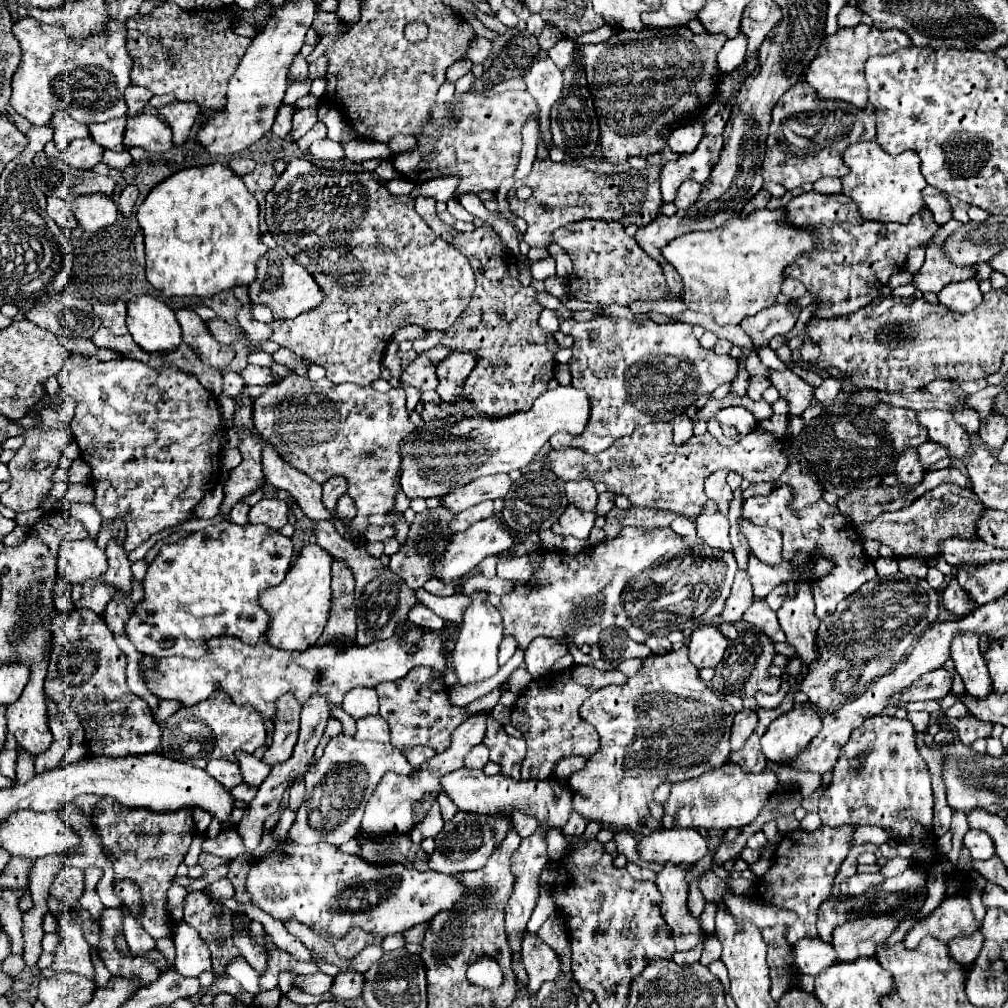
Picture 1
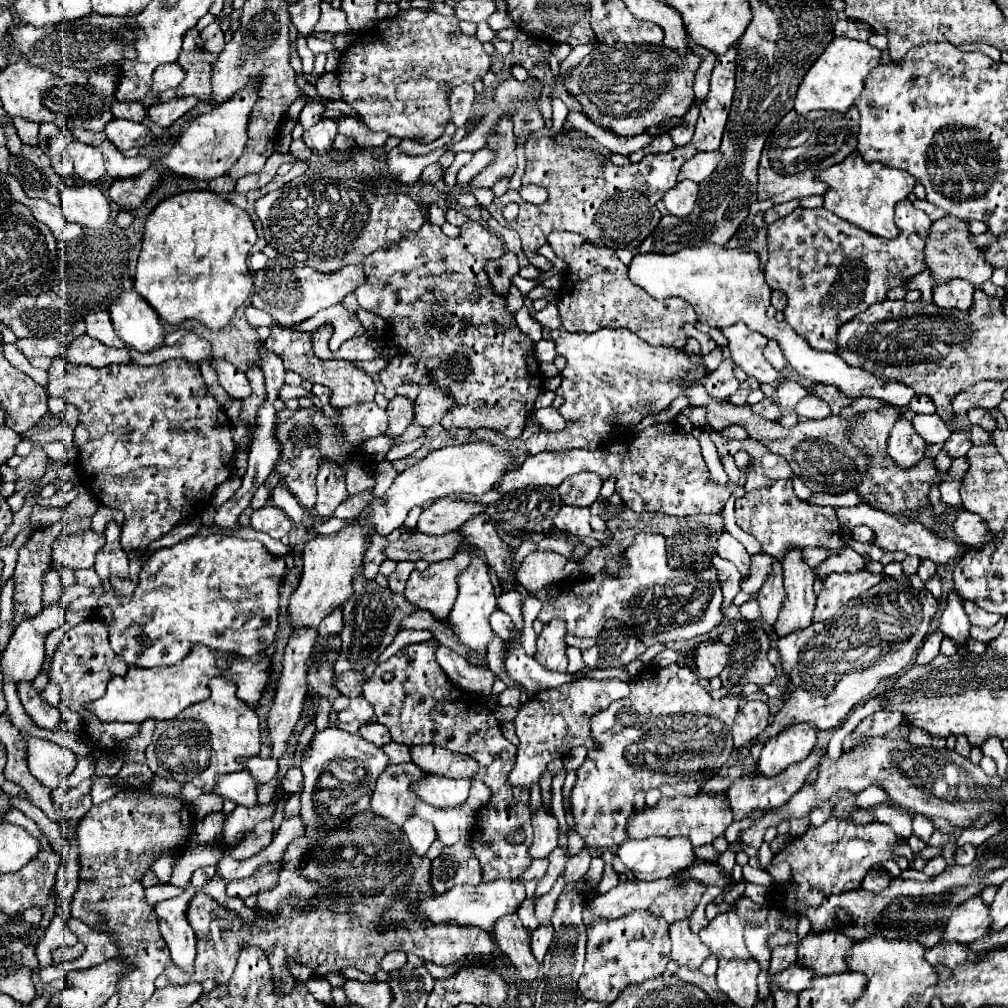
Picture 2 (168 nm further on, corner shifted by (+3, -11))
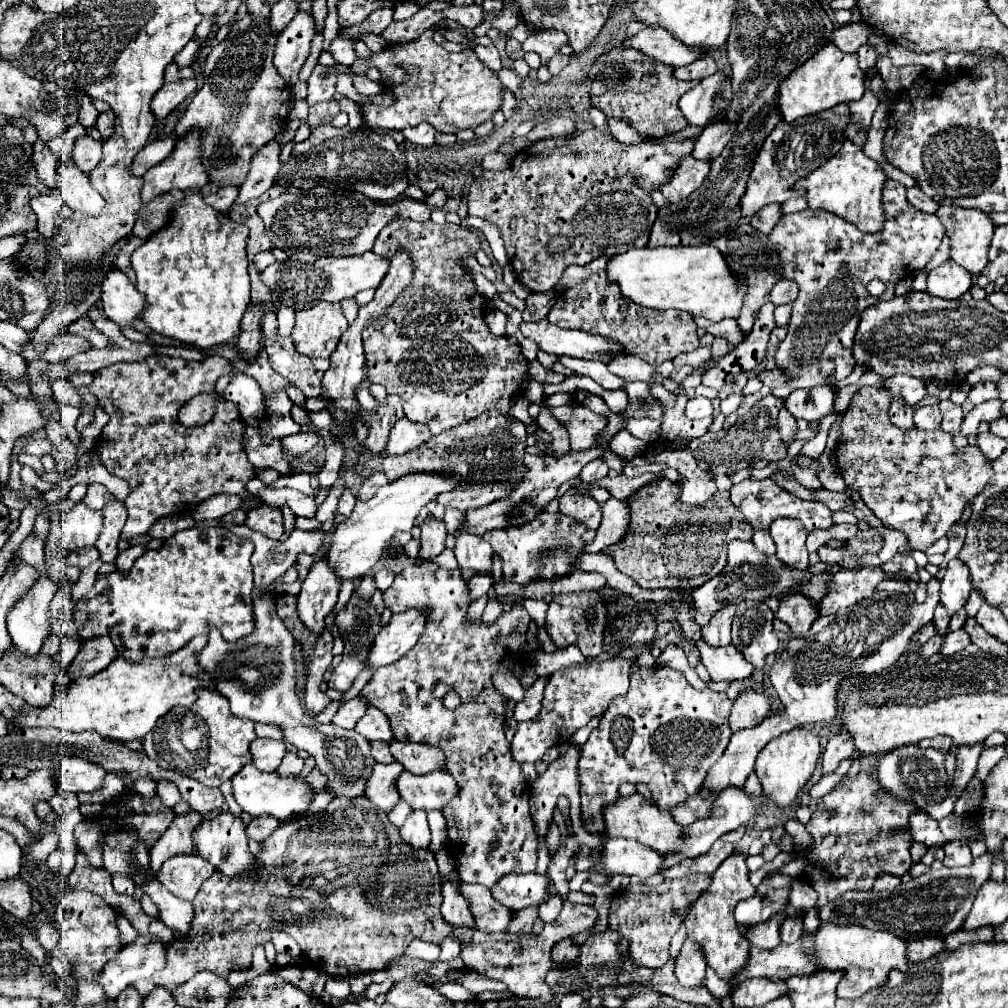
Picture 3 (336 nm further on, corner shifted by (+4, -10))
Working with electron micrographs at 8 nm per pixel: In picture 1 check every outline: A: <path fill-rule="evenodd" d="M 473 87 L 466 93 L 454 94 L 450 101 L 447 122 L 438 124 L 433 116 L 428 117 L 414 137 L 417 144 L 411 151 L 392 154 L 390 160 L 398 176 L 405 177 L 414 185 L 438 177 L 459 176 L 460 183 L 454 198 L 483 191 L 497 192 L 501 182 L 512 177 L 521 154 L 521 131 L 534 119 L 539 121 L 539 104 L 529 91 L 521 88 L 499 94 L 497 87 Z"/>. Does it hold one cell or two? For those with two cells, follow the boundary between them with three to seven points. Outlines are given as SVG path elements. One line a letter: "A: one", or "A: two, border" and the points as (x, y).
A: one

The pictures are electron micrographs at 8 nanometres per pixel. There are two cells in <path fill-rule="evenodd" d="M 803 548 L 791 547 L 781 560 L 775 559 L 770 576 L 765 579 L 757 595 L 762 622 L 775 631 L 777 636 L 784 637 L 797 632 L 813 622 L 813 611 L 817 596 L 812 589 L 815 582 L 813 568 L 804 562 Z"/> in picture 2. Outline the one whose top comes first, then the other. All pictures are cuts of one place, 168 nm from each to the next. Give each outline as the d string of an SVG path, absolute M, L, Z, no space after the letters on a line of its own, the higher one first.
M791 547L781 557L781 570L785 601L776 624L771 630L784 637L797 632L813 622L813 611L817 596L812 589L815 582L813 568L804 562L803 548Z
M775 559L770 576L765 579L760 591L757 591L757 602L760 605L762 622L766 620L766 626L772 628L776 624L777 617L781 612L781 605L785 601L785 591L783 587L783 575L781 570L781 560Z

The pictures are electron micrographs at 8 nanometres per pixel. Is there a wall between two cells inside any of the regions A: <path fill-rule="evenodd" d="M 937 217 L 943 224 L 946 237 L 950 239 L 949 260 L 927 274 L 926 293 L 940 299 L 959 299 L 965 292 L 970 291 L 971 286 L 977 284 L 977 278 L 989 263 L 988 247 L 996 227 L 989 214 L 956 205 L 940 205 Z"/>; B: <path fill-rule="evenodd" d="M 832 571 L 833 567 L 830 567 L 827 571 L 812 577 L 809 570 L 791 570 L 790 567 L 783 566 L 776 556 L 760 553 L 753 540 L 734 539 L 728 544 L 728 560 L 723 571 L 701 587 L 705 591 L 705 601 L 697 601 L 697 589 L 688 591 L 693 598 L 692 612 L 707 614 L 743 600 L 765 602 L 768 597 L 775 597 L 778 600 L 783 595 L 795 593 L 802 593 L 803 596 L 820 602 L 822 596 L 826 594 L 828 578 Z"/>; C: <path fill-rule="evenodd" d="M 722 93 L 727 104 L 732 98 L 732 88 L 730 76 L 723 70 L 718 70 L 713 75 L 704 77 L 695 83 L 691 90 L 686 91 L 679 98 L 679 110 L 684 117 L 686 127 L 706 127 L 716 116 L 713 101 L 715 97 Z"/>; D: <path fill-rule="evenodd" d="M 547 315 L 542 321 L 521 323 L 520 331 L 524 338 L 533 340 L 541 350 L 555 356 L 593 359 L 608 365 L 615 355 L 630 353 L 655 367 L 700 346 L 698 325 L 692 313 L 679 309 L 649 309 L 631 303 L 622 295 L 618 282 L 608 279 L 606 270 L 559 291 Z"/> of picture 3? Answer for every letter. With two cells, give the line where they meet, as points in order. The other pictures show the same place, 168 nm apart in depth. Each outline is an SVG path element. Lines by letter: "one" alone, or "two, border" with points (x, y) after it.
A: two, border (949, 259), (952, 258), (967, 272), (972, 285)
B: one
C: one
D: two, border (547, 318), (551, 323), (561, 328), (606, 335), (617, 340), (627, 352)

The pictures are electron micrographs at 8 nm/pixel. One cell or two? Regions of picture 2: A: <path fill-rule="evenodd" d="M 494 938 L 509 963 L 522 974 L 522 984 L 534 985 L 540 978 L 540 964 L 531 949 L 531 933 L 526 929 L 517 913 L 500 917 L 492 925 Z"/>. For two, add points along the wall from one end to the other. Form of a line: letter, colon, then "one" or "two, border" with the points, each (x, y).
A: one

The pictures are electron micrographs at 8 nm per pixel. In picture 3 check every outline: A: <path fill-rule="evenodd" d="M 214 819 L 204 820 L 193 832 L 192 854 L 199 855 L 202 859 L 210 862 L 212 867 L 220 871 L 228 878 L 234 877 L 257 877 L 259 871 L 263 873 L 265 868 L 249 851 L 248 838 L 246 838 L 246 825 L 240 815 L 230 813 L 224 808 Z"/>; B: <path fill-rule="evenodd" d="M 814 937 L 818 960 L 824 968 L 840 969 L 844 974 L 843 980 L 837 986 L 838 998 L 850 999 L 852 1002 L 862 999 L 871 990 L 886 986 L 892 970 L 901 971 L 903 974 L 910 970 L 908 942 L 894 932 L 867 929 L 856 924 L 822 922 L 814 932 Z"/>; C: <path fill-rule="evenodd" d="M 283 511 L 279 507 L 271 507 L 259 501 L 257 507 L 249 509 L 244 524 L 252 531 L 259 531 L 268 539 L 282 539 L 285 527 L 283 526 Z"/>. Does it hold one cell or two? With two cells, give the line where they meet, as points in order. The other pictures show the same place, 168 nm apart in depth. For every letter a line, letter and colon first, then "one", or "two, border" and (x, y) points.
A: one
B: one
C: one

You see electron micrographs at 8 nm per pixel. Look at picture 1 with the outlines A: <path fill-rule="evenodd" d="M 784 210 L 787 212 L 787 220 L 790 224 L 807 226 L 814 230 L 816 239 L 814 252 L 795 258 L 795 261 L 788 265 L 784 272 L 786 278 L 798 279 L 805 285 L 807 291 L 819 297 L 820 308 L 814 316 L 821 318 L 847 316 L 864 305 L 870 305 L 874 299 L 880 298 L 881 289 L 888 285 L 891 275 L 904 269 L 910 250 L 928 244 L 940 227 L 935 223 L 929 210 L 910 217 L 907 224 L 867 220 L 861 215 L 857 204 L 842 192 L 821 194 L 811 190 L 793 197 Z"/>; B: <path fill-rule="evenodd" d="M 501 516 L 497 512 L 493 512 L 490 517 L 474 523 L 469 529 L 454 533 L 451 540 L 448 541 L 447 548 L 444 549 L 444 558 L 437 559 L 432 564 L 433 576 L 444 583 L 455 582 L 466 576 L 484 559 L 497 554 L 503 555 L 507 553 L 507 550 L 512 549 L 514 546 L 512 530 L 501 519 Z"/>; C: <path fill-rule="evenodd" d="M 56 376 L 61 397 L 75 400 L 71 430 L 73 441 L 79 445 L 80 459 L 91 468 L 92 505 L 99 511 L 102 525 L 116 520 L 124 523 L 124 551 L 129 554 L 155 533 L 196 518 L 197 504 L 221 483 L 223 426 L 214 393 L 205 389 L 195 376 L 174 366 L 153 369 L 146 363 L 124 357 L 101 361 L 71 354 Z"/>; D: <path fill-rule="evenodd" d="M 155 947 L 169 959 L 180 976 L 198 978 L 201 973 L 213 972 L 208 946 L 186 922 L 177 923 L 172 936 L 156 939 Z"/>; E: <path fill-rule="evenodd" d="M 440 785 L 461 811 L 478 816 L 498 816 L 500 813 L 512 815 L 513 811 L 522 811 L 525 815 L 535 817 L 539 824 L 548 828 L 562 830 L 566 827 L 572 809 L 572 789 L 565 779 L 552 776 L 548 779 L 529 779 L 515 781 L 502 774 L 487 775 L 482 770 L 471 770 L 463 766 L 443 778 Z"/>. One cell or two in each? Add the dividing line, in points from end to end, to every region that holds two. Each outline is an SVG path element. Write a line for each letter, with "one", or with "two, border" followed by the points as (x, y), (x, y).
A: one
B: one
C: one
D: two, border (172, 936), (175, 954), (171, 965)
E: one

